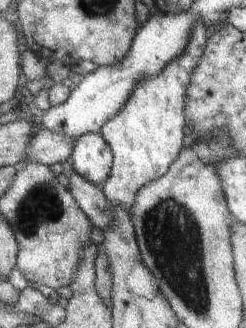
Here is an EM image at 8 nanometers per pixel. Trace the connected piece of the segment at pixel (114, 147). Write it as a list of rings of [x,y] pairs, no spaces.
[[[199,18],[195,22],[195,31],[191,34],[191,43],[185,54],[175,58],[175,61],[167,62],[159,76],[139,82],[139,89],[131,94],[127,106],[115,114],[115,118],[103,124],[101,134],[114,154],[110,178],[101,186],[109,202],[130,210],[135,205],[139,190],[165,176],[178,161],[185,148],[187,88],[191,85],[191,74],[195,73],[195,68],[202,62],[209,32],[205,20]]]

